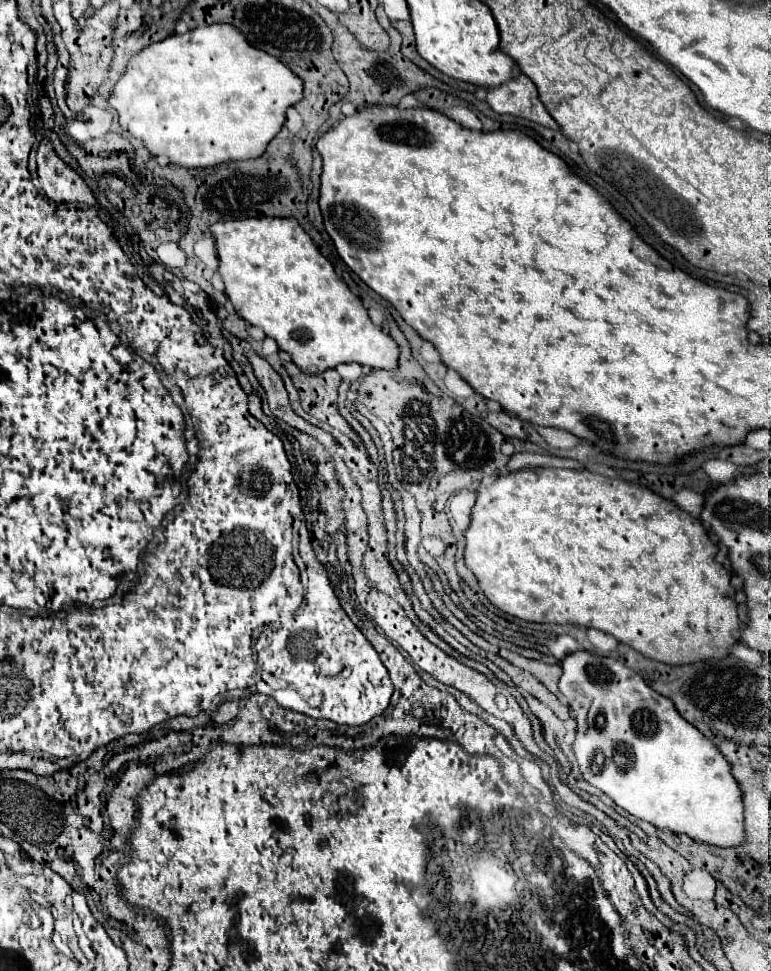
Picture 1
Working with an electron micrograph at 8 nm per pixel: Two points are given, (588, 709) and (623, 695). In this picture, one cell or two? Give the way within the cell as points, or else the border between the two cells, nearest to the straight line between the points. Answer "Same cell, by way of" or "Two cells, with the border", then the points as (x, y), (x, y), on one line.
Same cell, by way of (599, 698)

